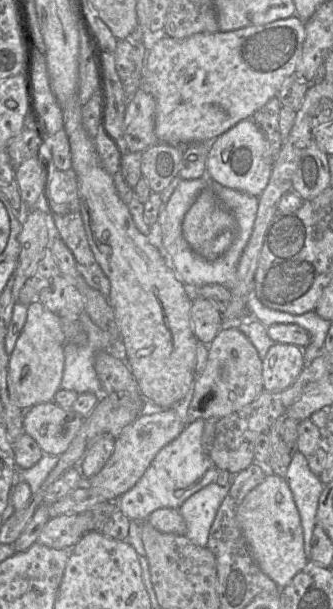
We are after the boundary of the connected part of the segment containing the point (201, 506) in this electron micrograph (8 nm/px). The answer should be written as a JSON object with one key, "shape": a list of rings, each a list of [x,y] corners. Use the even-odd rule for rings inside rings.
{"shape":[[[211,483],[191,495],[178,509],[186,523],[185,536],[196,545],[207,547],[211,526],[227,491],[227,486]]]}

